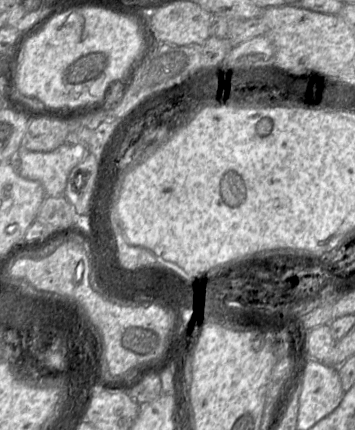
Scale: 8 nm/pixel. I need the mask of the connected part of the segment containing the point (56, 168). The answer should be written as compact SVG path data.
M64 143L50 152L18 149L20 172L24 178L41 183L46 196L64 196L71 170L86 156L86 148L80 144Z

